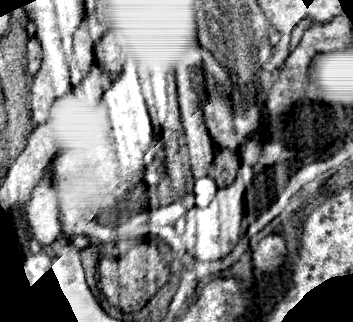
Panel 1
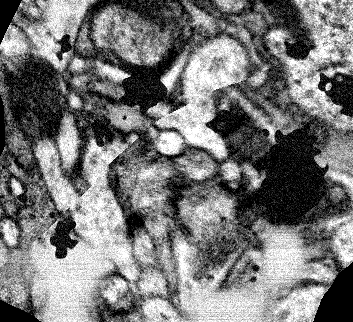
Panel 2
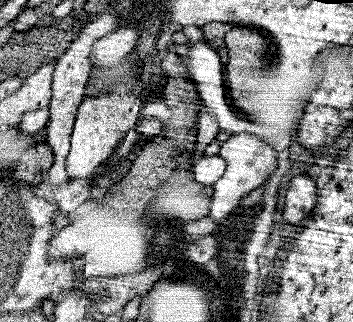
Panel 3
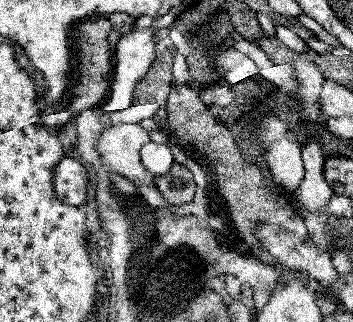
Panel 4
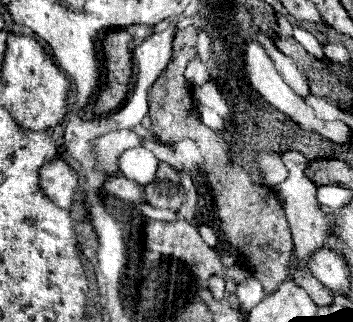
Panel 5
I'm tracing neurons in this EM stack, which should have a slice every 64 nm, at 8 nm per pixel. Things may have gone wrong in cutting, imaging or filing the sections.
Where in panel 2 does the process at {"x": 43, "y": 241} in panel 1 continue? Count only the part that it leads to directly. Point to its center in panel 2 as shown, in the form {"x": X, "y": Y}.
{"x": 69, "y": 143}

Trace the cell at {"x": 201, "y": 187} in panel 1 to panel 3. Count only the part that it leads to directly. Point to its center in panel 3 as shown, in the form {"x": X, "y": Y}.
{"x": 208, "y": 171}

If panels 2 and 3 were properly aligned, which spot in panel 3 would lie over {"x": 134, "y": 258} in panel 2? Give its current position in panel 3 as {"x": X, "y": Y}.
{"x": 85, "y": 167}

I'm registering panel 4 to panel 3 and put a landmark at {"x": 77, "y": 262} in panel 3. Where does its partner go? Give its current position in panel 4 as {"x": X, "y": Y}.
{"x": 295, "y": 272}

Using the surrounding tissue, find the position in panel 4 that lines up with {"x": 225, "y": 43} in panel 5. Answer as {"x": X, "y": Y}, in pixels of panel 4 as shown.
{"x": 210, "y": 57}

